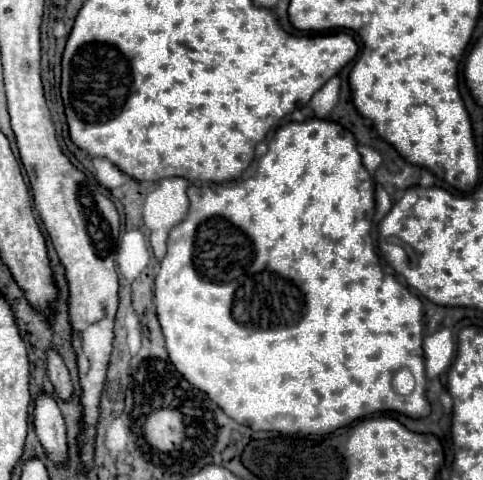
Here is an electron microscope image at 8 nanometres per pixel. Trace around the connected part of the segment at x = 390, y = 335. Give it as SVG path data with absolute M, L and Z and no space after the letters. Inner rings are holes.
M309 118L303 122L281 124L267 144L265 156L259 158L255 174L233 186L215 184L199 186L191 184L189 190L189 214L169 232L167 256L161 260L159 274L155 278L155 306L157 316L167 340L167 352L173 366L195 388L209 394L209 398L227 412L235 422L251 426L253 430L277 430L283 434L322 436L335 432L355 420L371 414L397 410L411 418L421 418L431 412L431 404L425 396L425 364L423 364L423 312L421 300L401 284L393 274L383 274L379 256L373 246L371 226L375 216L375 190L373 178L361 162L355 136L337 122ZM407 368L415 376L415 390L409 396L401 396L393 390L393 376L397 370Z

